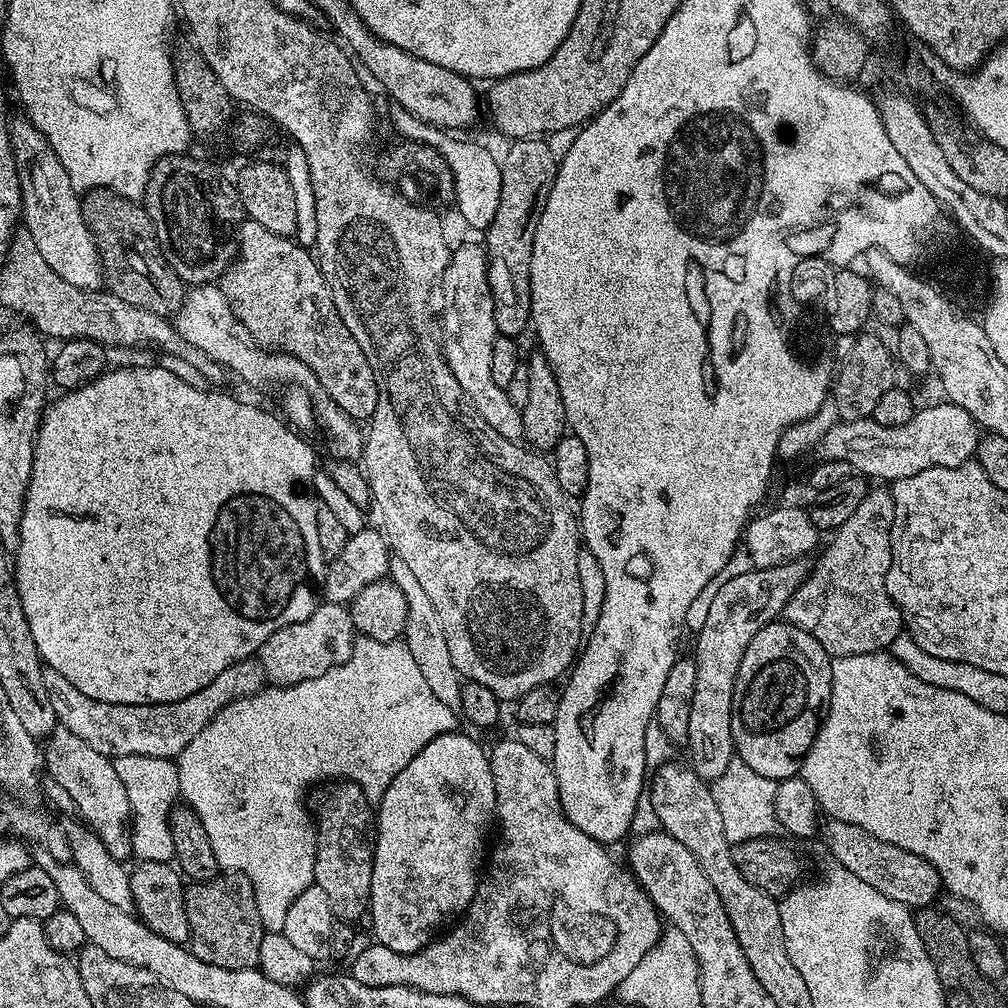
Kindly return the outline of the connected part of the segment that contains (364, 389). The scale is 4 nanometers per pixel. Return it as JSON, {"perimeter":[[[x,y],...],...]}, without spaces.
{"perimeter":[[[245,219],[236,233],[236,254],[228,265],[228,271],[219,281],[220,289],[226,294],[236,317],[243,322],[260,347],[298,358],[313,372],[316,384],[324,387],[325,394],[332,399],[331,403],[335,407],[357,422],[371,421],[380,393],[374,370],[362,346],[358,346],[350,330],[346,330],[334,306],[330,286],[326,286],[326,278],[317,257],[296,242],[287,236],[274,234],[274,230],[266,230],[266,226],[261,226],[258,222]]]}

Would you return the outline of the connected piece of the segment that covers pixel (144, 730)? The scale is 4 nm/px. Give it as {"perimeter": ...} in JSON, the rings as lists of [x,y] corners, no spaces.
{"perimeter":[[[256,658],[240,660],[237,664],[226,666],[226,670],[222,670],[222,674],[218,674],[218,678],[214,678],[214,682],[210,682],[210,686],[198,690],[198,694],[190,694],[190,698],[182,698],[178,702],[166,702],[165,704],[111,704],[110,702],[98,702],[94,698],[86,698],[86,694],[82,694],[82,690],[78,690],[78,686],[73,686],[68,679],[62,678],[62,674],[58,674],[58,670],[54,670],[50,667],[45,667],[44,669],[44,681],[46,682],[46,694],[50,694],[50,702],[54,705],[54,714],[56,715],[59,727],[70,730],[70,734],[78,734],[78,738],[82,738],[82,742],[88,743],[92,749],[98,750],[98,754],[109,758],[118,756],[149,756],[150,758],[179,757],[180,752],[186,750],[186,746],[190,746],[190,742],[194,742],[194,738],[198,738],[198,734],[202,734],[202,730],[206,730],[208,723],[210,723],[227,704],[235,700],[241,700],[244,696],[253,696],[254,694],[263,692],[266,687],[264,668],[260,665],[259,659]]]}

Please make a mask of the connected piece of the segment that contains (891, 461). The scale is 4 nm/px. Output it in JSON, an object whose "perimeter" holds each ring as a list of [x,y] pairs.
{"perimeter":[[[943,402],[944,404],[932,404],[929,408],[921,407],[902,426],[882,426],[871,418],[867,420],[850,420],[847,422],[837,422],[824,435],[822,441],[822,453],[825,460],[845,460],[852,468],[853,473],[865,478],[877,476],[880,482],[895,482],[902,478],[910,478],[910,474],[918,474],[922,470],[931,468],[959,468],[971,461],[976,454],[976,447],[980,445],[982,429],[966,410],[962,410],[957,404]]]}

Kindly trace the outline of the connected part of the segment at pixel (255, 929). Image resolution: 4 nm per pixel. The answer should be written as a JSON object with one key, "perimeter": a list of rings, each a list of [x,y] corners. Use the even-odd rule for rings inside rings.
{"perimeter":[[[221,871],[209,880],[197,880],[189,883],[184,889],[186,902],[186,918],[190,922],[188,944],[192,953],[202,962],[210,962],[210,966],[222,966],[226,970],[246,970],[258,965],[258,946],[262,946],[264,927],[262,914],[258,914],[258,902],[254,898],[254,886],[250,886],[250,878],[241,872]]]}

